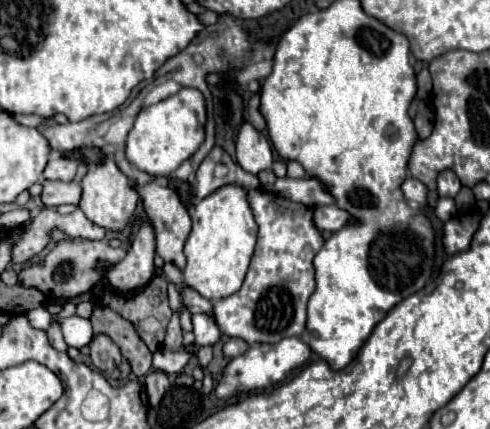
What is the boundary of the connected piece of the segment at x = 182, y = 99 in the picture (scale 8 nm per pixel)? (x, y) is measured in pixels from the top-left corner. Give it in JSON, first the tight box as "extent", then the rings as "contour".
{"extent":[125,88,205,176],"contour":[[[181,88],[177,94],[141,108],[135,118],[135,126],[131,128],[125,144],[127,160],[147,172],[149,176],[169,176],[175,172],[181,162],[185,162],[203,142],[203,126],[205,126],[205,100],[199,90]]]}

